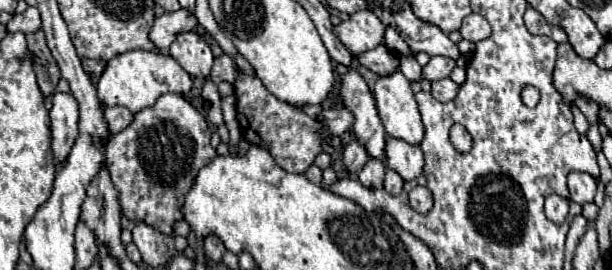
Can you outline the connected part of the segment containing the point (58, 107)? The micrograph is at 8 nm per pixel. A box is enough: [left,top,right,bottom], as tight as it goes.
[51,92,79,162]

